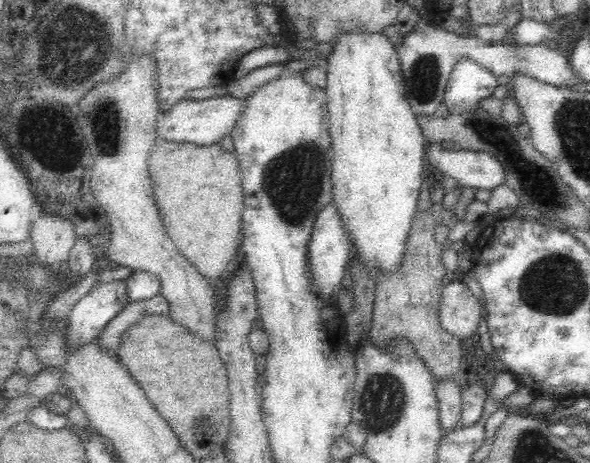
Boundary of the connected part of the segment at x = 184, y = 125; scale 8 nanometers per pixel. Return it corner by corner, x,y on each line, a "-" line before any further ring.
231,94
202,100
185,98
165,112
163,119
157,122
155,132
161,142
174,141
200,146
219,144
224,136
230,136
236,120
242,114
242,108
244,108
244,99
233,97

